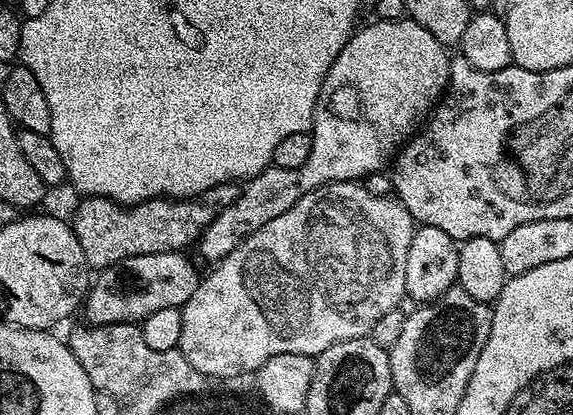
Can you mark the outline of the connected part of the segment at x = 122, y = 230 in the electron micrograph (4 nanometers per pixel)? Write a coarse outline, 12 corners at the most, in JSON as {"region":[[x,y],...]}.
{"region":[[236,182],[126,205],[87,195],[71,226],[90,268],[184,252]]}

